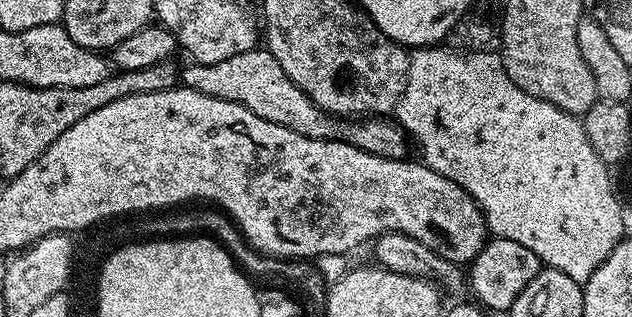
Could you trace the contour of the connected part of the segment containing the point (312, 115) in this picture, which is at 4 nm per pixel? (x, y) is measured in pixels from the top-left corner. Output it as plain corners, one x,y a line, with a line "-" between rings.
256,46
245,54
233,54
233,58
225,58
225,62
213,62
212,64
188,63
188,68
181,72
182,87
192,88
201,94
209,94
209,98
221,98
225,102
237,102
253,114
265,118
269,122
277,122
297,134
305,134
309,138
318,140
346,140
348,144
357,146
369,154
377,154
381,158
393,158
394,160
408,159
407,144
409,148
409,137
402,125
387,116
369,116
366,118
347,119
333,116
321,111
309,97
296,86
281,70
281,62
273,58
273,54
268,52
266,47

